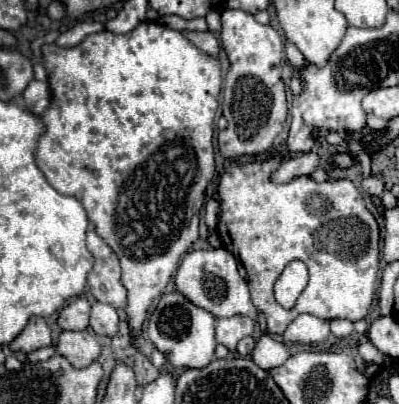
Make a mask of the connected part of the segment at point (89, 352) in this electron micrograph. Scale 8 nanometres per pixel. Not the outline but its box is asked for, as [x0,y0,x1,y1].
[56,331,100,367]

